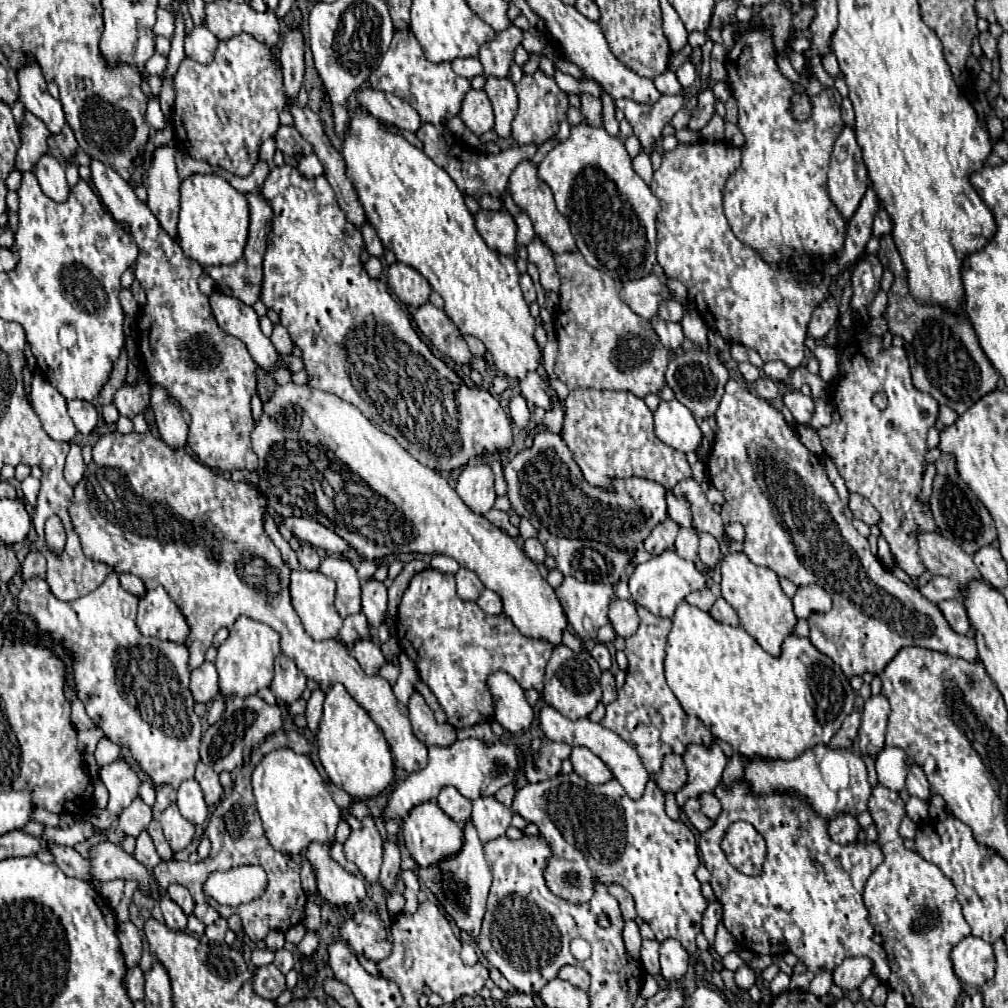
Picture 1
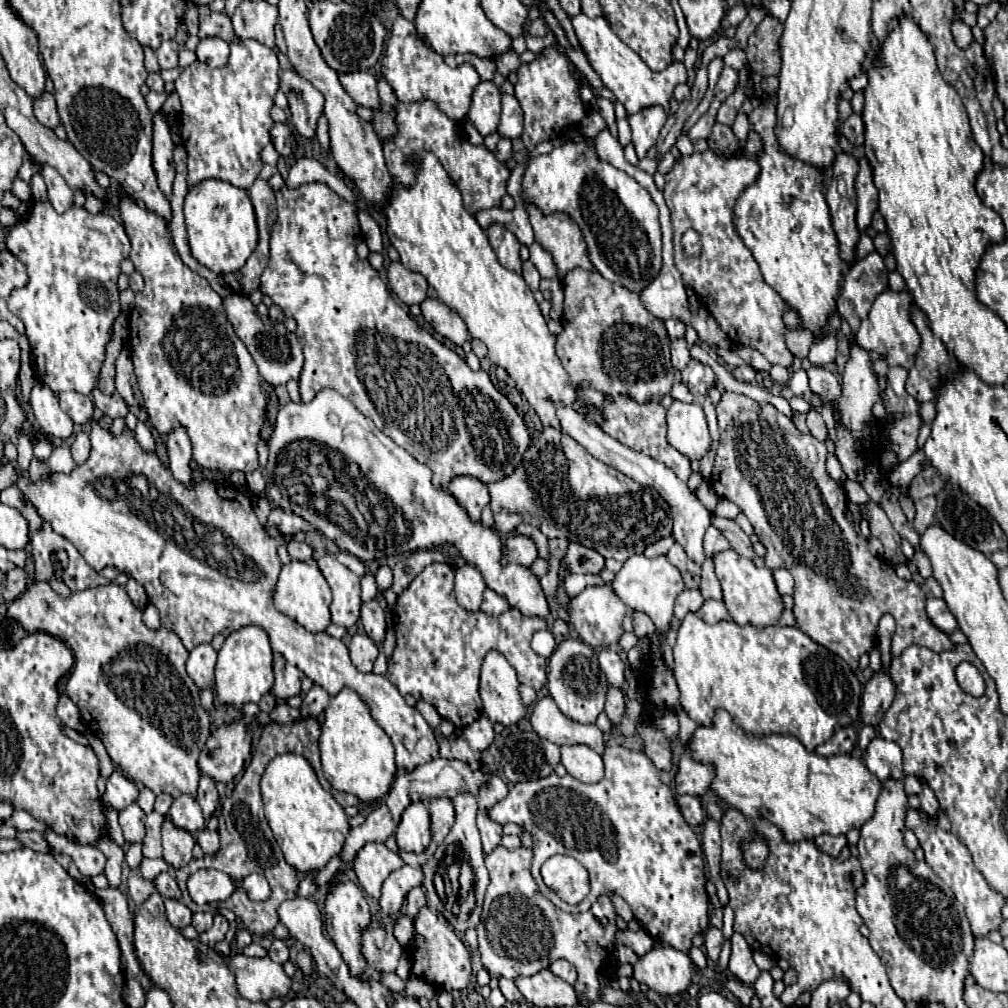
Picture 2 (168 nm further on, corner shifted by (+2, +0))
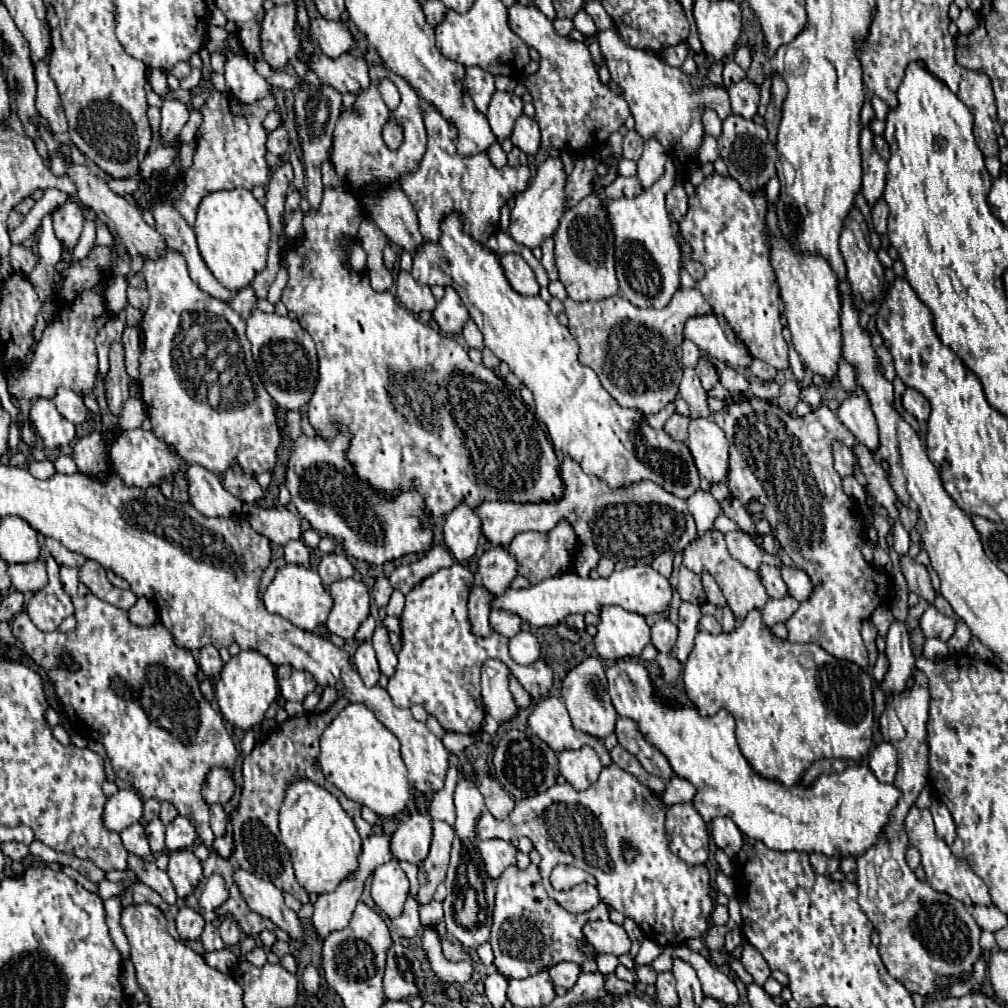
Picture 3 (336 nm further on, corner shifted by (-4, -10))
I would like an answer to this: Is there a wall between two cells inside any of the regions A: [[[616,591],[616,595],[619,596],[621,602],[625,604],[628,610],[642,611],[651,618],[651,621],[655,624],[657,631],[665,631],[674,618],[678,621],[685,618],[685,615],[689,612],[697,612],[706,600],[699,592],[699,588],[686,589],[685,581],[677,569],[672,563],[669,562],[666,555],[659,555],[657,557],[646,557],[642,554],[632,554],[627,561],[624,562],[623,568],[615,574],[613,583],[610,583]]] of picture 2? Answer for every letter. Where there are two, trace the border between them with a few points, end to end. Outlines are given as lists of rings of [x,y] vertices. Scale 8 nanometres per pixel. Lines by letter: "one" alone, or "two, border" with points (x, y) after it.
A: two, border (686, 589), (674, 599), (674, 617)

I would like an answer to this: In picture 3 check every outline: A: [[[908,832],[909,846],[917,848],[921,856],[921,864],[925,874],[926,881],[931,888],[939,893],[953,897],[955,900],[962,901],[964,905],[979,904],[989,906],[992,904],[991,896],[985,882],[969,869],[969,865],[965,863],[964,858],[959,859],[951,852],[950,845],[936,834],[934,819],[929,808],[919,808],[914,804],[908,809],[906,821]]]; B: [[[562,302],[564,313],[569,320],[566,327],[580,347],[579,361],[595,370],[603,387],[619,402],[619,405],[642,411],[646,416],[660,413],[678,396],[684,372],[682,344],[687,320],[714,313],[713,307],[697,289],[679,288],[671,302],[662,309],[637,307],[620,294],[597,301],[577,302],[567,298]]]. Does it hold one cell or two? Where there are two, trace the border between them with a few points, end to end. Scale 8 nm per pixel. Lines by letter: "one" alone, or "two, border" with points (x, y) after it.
A: one
B: one

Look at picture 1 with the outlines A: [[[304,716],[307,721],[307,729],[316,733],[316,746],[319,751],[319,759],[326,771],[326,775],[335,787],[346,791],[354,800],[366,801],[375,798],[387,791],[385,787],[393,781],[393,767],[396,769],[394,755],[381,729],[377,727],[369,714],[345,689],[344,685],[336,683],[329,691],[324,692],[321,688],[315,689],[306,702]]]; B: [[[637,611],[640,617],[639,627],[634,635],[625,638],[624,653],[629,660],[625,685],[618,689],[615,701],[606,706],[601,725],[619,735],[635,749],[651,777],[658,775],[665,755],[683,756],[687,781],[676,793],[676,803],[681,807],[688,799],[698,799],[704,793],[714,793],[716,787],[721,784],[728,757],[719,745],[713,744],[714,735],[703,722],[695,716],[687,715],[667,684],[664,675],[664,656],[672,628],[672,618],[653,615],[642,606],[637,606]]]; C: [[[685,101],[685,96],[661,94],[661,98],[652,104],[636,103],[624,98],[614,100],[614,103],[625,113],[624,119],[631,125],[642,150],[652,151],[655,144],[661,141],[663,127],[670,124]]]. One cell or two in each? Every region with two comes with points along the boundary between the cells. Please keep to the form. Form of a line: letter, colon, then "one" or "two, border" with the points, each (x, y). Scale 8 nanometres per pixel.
A: two, border (326, 692), (322, 704), (322, 715), (316, 732)
B: two, border (712, 744), (691, 742), (682, 754)
C: one

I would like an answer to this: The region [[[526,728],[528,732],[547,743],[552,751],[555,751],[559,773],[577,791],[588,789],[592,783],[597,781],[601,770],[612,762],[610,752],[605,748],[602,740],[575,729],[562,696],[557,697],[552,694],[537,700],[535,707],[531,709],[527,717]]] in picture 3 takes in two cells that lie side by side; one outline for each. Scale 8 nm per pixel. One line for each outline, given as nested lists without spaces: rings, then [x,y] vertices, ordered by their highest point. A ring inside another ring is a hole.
[[[552,694],[537,700],[527,717],[526,728],[532,735],[547,743],[555,754],[589,745],[598,753],[604,767],[612,762],[610,752],[602,740],[575,729],[562,696]]]
[[[584,745],[577,750],[561,751],[557,754],[557,760],[559,773],[577,791],[588,789],[597,781],[604,768],[598,753],[589,745]]]

